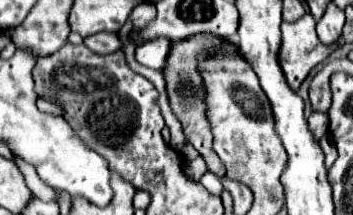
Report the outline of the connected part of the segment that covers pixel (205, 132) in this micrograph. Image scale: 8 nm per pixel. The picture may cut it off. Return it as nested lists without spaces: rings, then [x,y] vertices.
[[[200,34],[200,36],[190,36],[188,40],[172,42],[172,52],[168,54],[168,64],[164,66],[162,76],[166,80],[166,94],[168,94],[172,114],[180,120],[186,140],[202,154],[208,170],[212,170],[222,178],[226,172],[224,172],[222,160],[216,156],[212,148],[212,126],[208,124],[208,116],[206,116],[208,108],[204,108],[204,84],[200,84],[200,72],[196,72],[196,60],[204,56],[204,48],[208,48],[208,44],[220,44],[220,40],[222,36]]]

